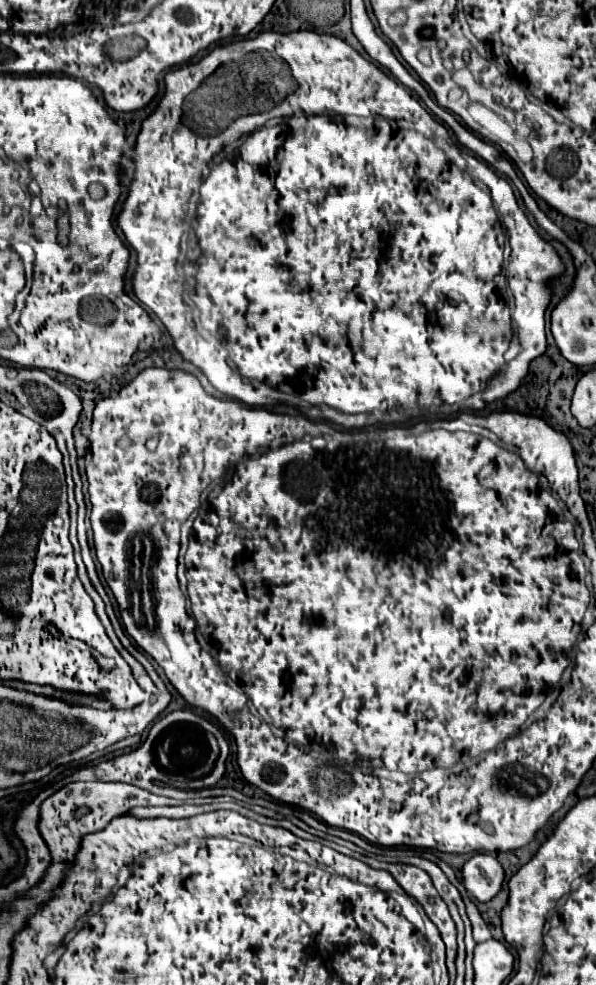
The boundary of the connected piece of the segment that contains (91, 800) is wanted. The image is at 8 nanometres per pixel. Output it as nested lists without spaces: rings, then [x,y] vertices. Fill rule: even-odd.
[[[90,781],[90,783],[68,783],[54,795],[50,795],[42,805],[40,805],[40,823],[38,831],[42,839],[46,841],[52,861],[48,869],[44,871],[40,883],[56,879],[62,879],[62,871],[74,861],[74,853],[80,847],[80,839],[88,833],[102,831],[116,815],[128,813],[134,807],[140,805],[178,805],[182,801],[174,801],[168,797],[158,797],[152,795],[136,785],[128,783],[102,783],[102,781]]]

